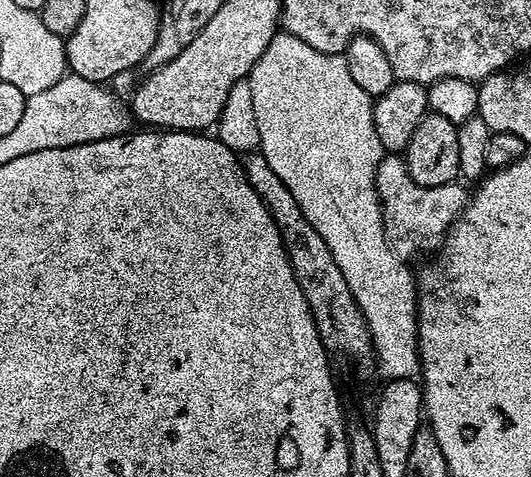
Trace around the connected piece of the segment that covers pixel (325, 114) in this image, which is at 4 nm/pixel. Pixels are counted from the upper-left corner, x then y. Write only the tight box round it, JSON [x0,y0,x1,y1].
[247,31,417,379]

